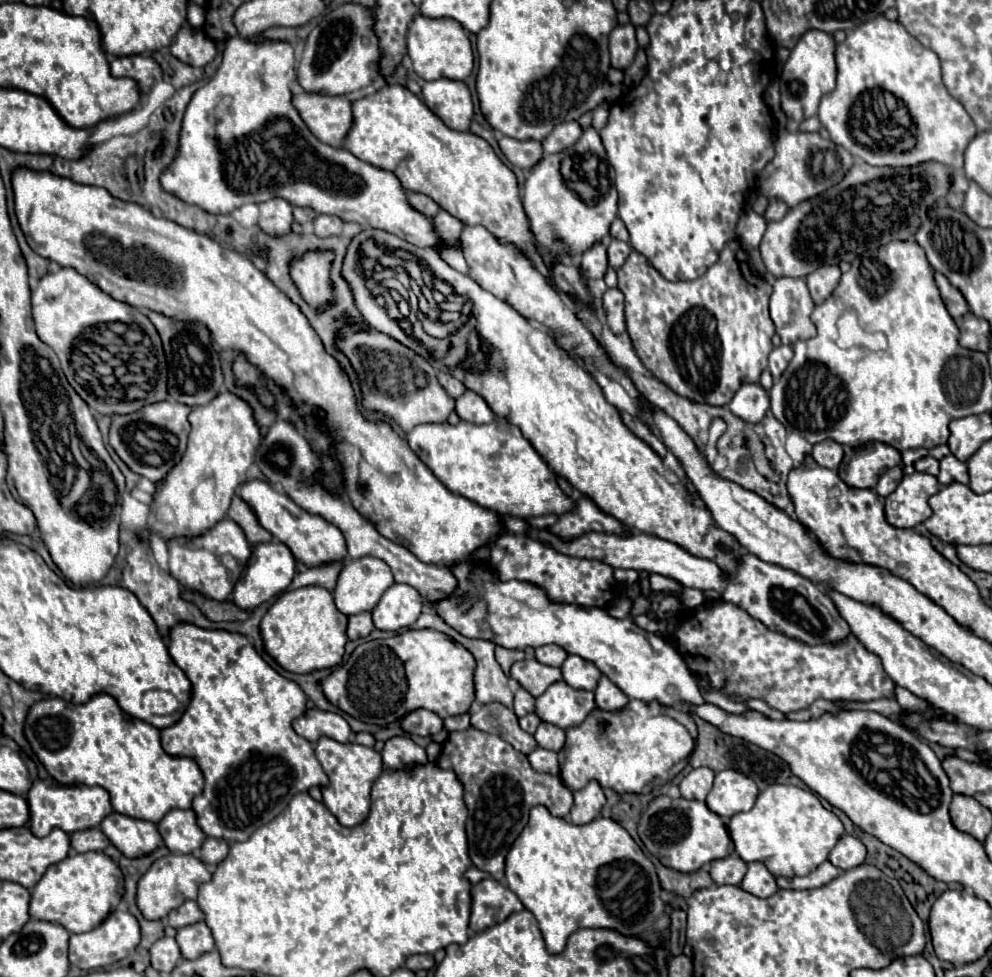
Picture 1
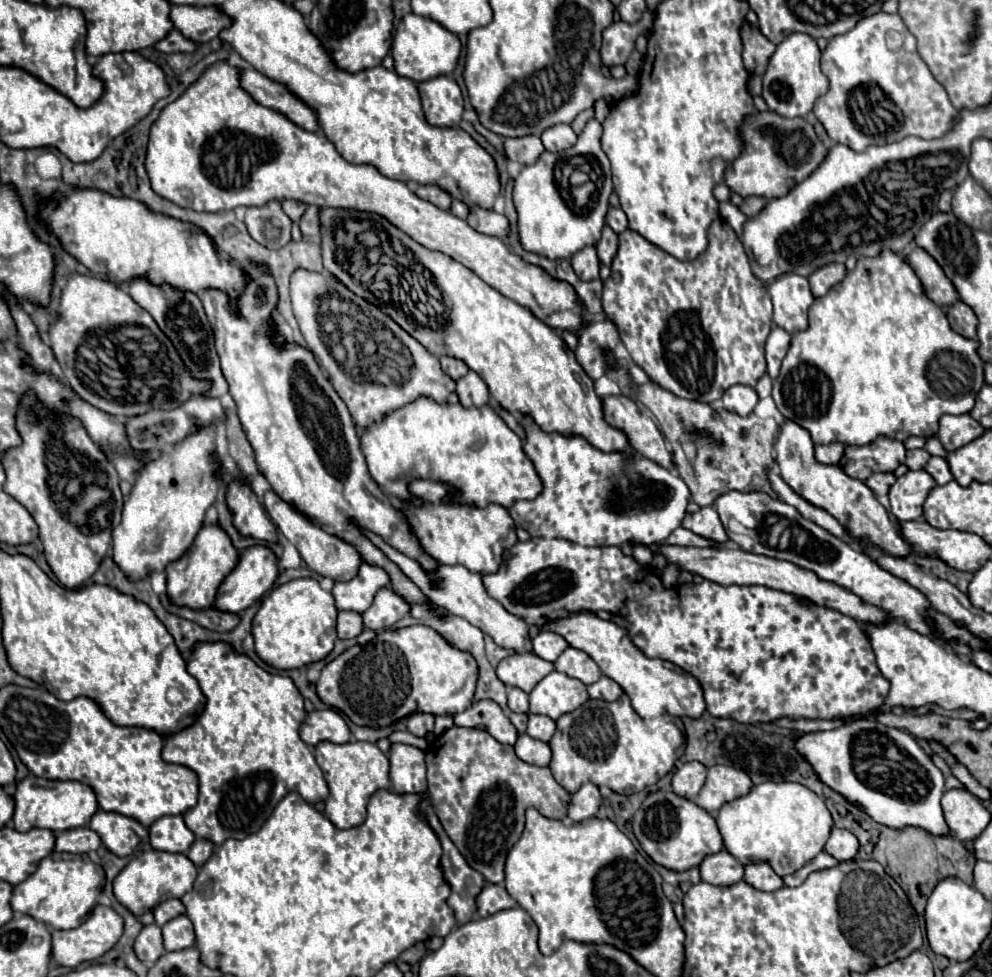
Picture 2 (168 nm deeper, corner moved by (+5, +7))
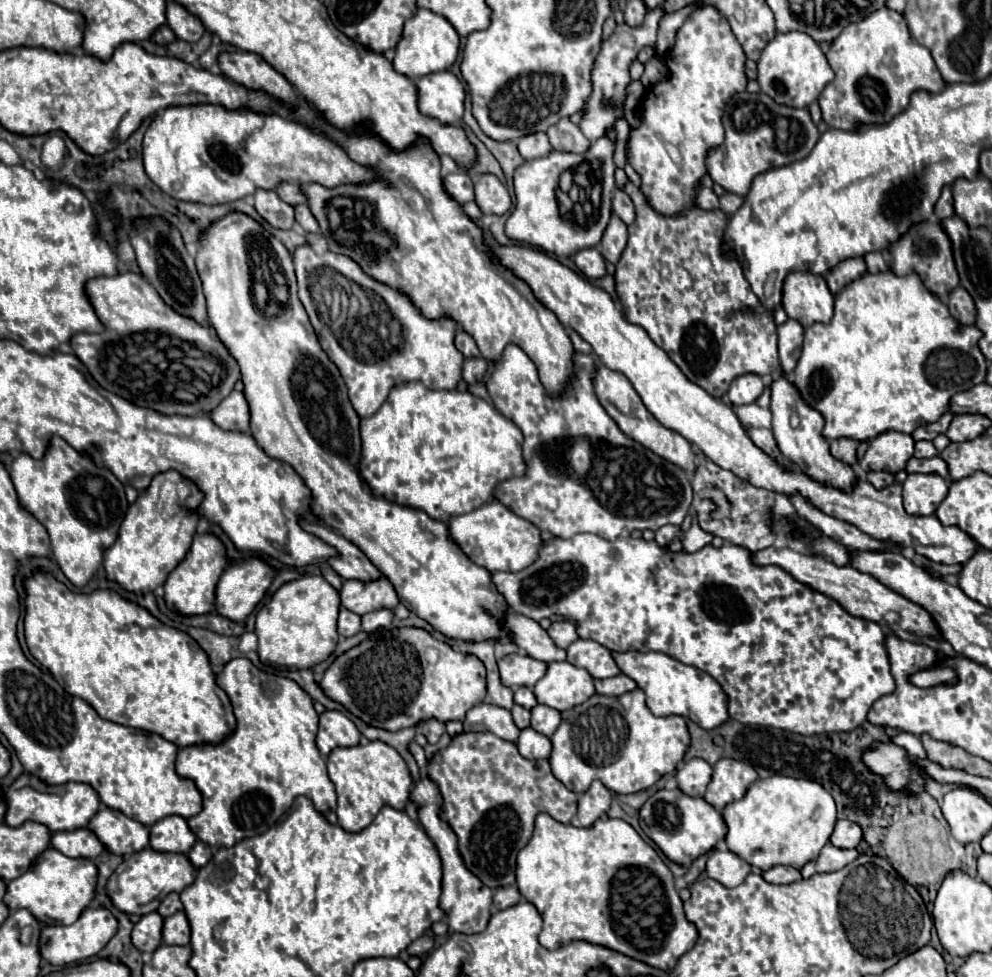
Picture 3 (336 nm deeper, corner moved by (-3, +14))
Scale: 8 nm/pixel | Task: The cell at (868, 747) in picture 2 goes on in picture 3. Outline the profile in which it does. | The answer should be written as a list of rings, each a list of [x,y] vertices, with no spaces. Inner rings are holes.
[[[874,743],[874,747],[864,753],[864,763],[866,763],[866,767],[870,771],[882,775],[884,781],[886,781],[886,785],[890,789],[894,789],[894,791],[904,791],[908,779],[916,777],[916,769],[908,763],[908,753],[902,747],[894,745],[894,743]]]

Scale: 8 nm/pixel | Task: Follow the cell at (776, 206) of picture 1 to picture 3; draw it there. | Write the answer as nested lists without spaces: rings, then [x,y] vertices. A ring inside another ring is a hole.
[[[724,193],[724,195],[720,197],[720,209],[722,209],[726,215],[730,215],[730,213],[734,213],[734,211],[738,211],[738,209],[740,209],[742,201],[744,201],[744,199],[742,199],[740,195]]]

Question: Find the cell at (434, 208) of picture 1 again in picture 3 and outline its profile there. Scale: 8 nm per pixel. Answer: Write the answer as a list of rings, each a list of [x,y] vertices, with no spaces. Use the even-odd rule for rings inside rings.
[[[464,171],[446,175],[444,177],[444,187],[460,205],[464,205],[468,201],[474,201],[474,187],[472,187],[470,177]]]

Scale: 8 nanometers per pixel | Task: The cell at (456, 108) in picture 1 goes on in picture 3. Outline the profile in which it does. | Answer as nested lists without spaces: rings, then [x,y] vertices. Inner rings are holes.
[[[438,71],[414,81],[418,89],[418,109],[422,115],[438,119],[442,125],[458,125],[464,113],[464,87],[450,71]]]

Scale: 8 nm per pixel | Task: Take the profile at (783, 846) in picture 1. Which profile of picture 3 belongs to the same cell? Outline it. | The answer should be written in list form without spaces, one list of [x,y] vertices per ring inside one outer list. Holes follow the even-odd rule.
[[[774,775],[754,781],[740,801],[724,807],[722,817],[728,827],[724,837],[726,847],[754,869],[766,871],[776,865],[802,869],[828,843],[836,823],[836,805],[830,793],[816,781]]]

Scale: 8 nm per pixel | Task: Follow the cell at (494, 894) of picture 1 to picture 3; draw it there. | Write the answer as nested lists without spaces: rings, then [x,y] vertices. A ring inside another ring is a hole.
[[[500,887],[494,891],[494,909],[508,909],[522,901],[518,887]]]

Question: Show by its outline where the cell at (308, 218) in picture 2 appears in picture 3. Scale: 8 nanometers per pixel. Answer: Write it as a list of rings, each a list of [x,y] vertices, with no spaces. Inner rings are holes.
[[[296,205],[294,211],[296,211],[294,219],[298,221],[298,225],[300,225],[306,233],[316,233],[316,231],[318,231],[318,221],[316,221],[314,215],[310,213],[308,205]]]

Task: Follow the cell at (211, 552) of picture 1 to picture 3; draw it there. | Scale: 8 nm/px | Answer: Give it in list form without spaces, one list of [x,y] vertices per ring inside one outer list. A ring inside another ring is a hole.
[[[196,535],[186,557],[178,563],[178,567],[168,575],[164,583],[166,603],[172,603],[174,609],[180,611],[182,615],[210,613],[214,609],[214,589],[224,567],[226,567],[226,551],[220,539],[214,535]]]

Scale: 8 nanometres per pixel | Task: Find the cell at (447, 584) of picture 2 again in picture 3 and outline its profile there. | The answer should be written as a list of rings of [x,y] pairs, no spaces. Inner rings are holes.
[[[510,611],[504,619],[504,625],[514,635],[514,643],[522,647],[530,657],[544,663],[566,661],[566,651],[558,649],[558,645],[554,645],[550,635],[534,619]]]

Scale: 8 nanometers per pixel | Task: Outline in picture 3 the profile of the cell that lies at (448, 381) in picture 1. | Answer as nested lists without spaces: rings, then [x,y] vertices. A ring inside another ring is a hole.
[[[462,329],[456,331],[456,347],[460,349],[460,353],[464,357],[478,357],[480,355],[480,351],[476,347],[476,341],[466,331],[462,331]]]

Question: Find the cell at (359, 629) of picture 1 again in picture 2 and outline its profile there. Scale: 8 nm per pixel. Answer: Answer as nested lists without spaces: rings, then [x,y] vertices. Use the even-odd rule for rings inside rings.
[[[338,612],[338,638],[354,638],[362,632],[362,614],[358,612]]]

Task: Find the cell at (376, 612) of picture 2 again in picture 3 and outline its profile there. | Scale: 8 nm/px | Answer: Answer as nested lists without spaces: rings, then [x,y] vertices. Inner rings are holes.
[[[382,609],[382,611],[372,611],[372,613],[366,613],[362,615],[362,631],[366,633],[372,633],[376,629],[382,629],[382,627],[388,627],[394,619],[394,613],[390,609]]]

